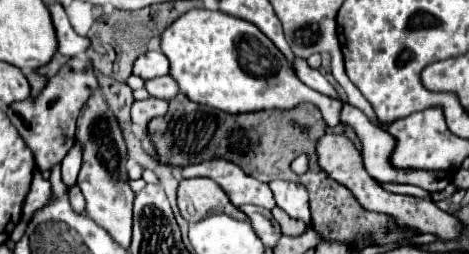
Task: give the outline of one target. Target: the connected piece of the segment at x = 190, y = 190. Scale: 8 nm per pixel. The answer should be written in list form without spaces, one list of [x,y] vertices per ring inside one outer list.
[[[206,177],[180,181],[178,207],[182,217],[190,223],[196,223],[214,213],[224,213],[234,219],[246,219],[246,215],[228,201],[222,187]]]

